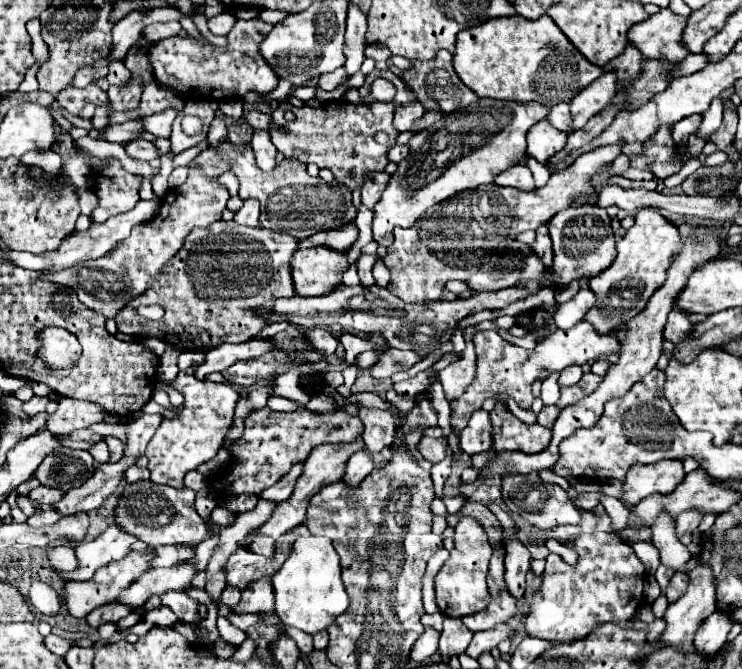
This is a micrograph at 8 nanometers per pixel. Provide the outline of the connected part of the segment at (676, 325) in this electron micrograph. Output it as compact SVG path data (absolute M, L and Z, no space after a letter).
M674 308L668 314L668 322L664 326L664 338L670 340L670 342L674 342L674 344L678 344L680 340L684 340L684 336L688 336L688 332L694 330L694 326L696 324L690 322L690 318L688 318L686 312Z

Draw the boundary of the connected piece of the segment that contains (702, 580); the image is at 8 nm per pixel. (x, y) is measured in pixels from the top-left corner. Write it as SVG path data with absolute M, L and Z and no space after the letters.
M700 564L692 572L688 572L688 576L690 576L688 590L674 604L670 604L666 614L664 614L664 620L668 622L668 626L666 626L664 634L660 636L662 646L692 650L694 632L696 632L698 624L716 610L716 576L712 576L712 566L710 564Z

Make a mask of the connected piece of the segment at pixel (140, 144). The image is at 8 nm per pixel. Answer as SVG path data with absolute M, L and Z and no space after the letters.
M142 138L128 142L126 152L128 152L130 158L144 160L144 162L152 162L152 160L160 158L160 150L154 146L154 142L148 142L148 140L142 140Z

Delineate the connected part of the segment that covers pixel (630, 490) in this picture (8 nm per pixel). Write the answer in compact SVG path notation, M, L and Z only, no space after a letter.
M660 460L656 464L634 464L624 482L624 504L638 504L654 492L672 492L684 478L680 460Z

